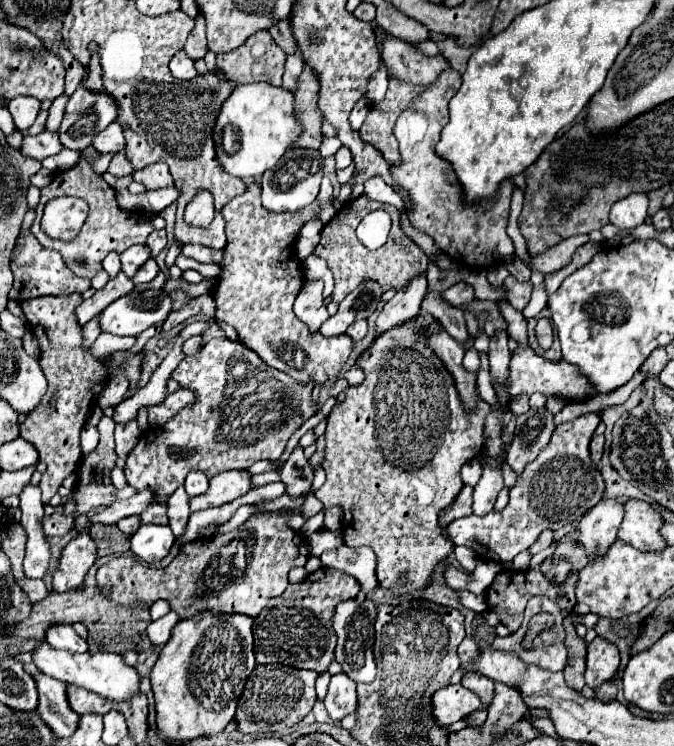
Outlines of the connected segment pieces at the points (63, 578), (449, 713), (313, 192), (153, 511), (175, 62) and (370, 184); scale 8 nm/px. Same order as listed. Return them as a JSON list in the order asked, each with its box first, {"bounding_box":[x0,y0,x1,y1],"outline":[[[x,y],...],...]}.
[{"bounding_box":[53,534,97,592],"outline":[[[79,534],[77,538],[73,538],[63,548],[59,566],[53,572],[53,590],[55,592],[75,590],[83,582],[87,570],[93,566],[95,560],[97,560],[97,548],[91,536]]]},{"bounding_box":[433,684,489,726],"outline":[[[451,684],[441,688],[433,696],[433,714],[441,726],[449,726],[475,710],[487,710],[489,704],[483,704],[479,696],[461,684]]]},{"bounding_box":[261,148,323,212],"outline":[[[291,148],[279,158],[279,164],[275,164],[275,168],[269,168],[261,176],[263,206],[271,212],[295,212],[297,208],[303,208],[317,198],[321,178],[323,178],[323,158],[319,156],[319,152]]]},{"bounding_box":[139,504,167,524],"outline":[[[151,504],[139,518],[141,524],[167,524],[167,506],[163,504]]]},{"bounding_box":[171,50,197,80],"outline":[[[181,50],[177,52],[173,58],[171,58],[171,74],[177,78],[177,80],[193,80],[197,76],[197,70],[195,70],[195,64],[193,60]]]},{"bounding_box":[363,178,405,210],"outline":[[[371,178],[365,184],[365,192],[363,192],[369,200],[377,200],[377,202],[385,202],[385,204],[393,204],[399,210],[405,210],[399,194],[395,194],[391,188],[387,188],[387,184],[383,184],[379,178]]]}]

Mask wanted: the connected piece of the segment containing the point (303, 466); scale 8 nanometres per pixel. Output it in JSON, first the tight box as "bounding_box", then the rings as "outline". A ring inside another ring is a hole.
{"bounding_box":[281,448,313,498],"outline":[[[295,448],[293,454],[289,456],[289,460],[283,464],[281,468],[281,482],[287,488],[287,494],[291,498],[299,498],[299,496],[307,496],[313,492],[311,484],[313,484],[313,468],[311,464],[305,460],[303,456],[303,448]]]}

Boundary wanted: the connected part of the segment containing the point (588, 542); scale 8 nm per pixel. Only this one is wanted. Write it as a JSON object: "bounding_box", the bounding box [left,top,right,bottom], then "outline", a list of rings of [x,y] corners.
{"bounding_box":[575,500,623,564],"outline":[[[601,500],[595,508],[591,508],[575,526],[579,532],[577,542],[587,552],[589,564],[589,550],[597,554],[605,554],[607,548],[617,540],[617,530],[623,522],[623,504],[619,500]]]}

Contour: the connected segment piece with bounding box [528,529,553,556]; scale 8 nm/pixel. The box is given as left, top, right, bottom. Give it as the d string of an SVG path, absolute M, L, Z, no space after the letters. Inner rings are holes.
M551 529L544 530L537 541L528 549L530 554L534 556L540 551L546 549L553 541L553 531Z

